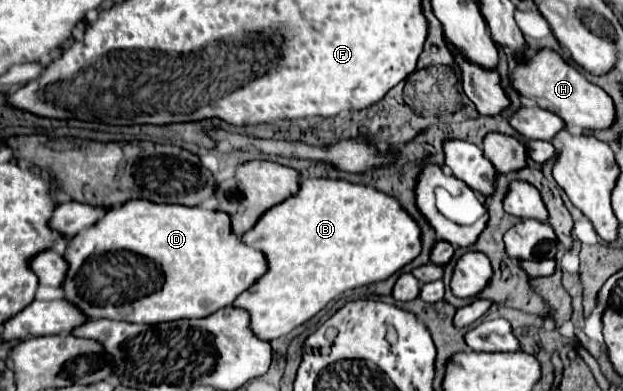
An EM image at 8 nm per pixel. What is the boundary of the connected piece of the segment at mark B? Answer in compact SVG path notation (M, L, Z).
M300 179L298 193L292 195L292 199L270 207L240 241L266 255L268 273L242 291L232 305L248 311L250 329L254 329L258 339L272 341L314 317L328 301L344 291L388 279L410 263L420 253L420 227L406 215L394 197L380 193L374 187L340 179Z

